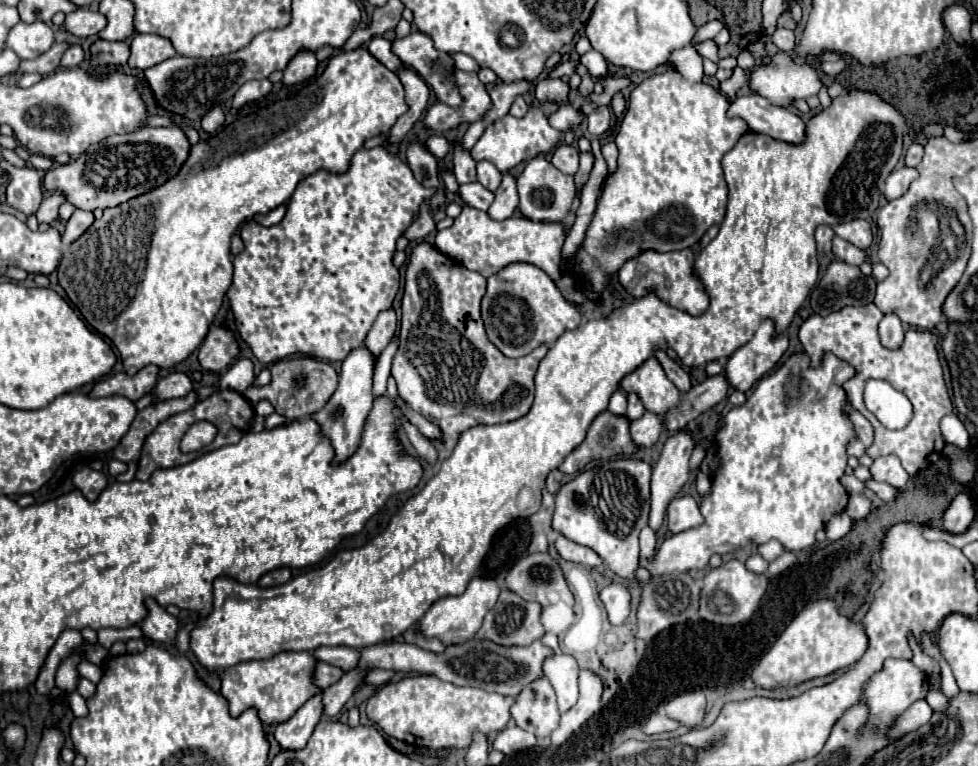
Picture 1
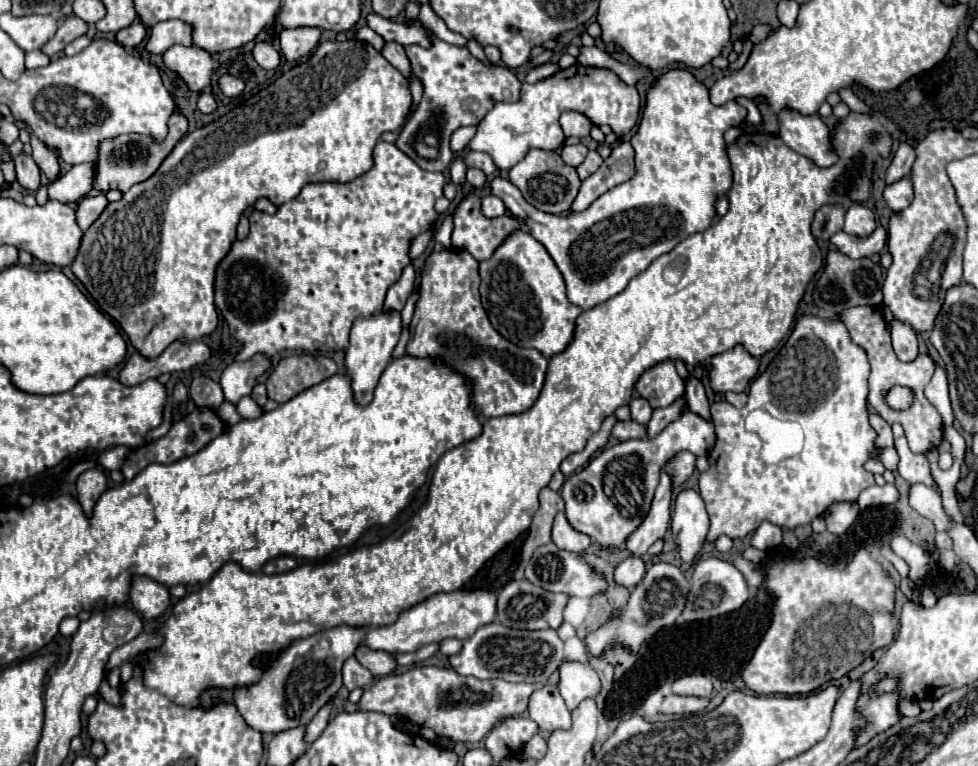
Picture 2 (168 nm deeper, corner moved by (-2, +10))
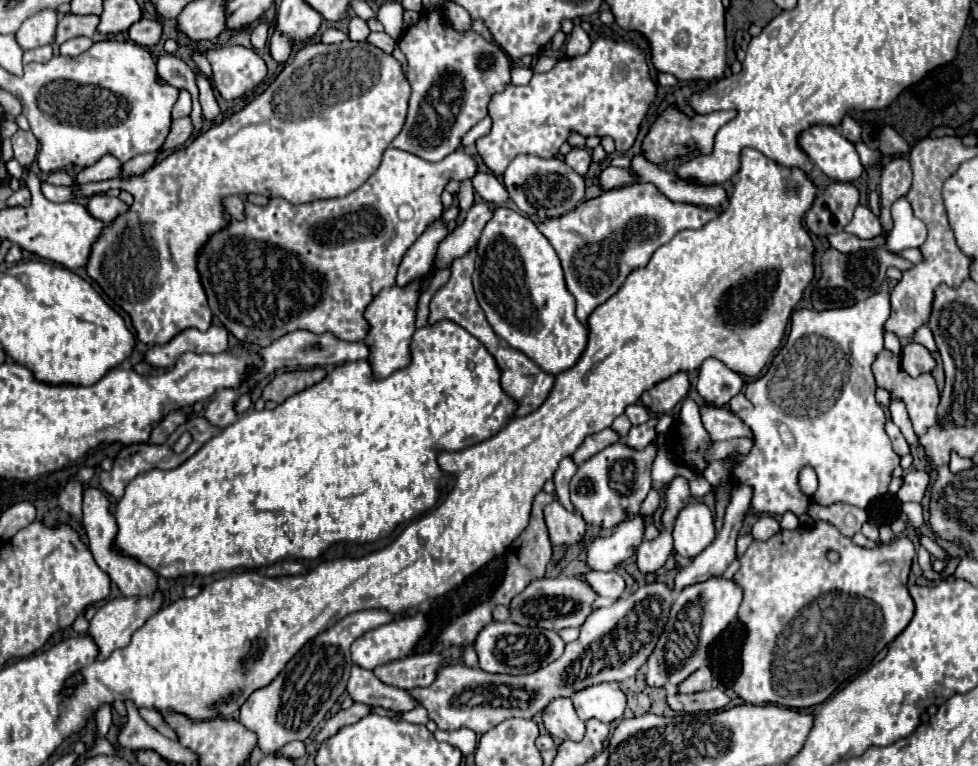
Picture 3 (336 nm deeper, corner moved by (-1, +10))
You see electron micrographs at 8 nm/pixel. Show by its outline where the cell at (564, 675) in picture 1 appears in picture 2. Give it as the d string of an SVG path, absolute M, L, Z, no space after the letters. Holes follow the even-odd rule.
M563 660L559 664L559 692L569 710L577 708L583 698L593 696L601 682L589 662L585 660Z

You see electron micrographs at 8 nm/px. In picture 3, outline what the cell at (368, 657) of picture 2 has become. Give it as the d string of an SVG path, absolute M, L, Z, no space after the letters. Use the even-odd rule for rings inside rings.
M426 652L414 654L374 670L376 678L388 686L412 690L412 688L426 688L436 680L436 672L444 666L444 656L440 652Z

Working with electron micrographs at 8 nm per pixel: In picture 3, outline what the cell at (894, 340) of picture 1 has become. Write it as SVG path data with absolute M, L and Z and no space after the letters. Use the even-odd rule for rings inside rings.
M916 342L904 344L904 370L912 378L922 376L922 374L930 374L934 368L936 368L936 360L928 348L924 348Z

